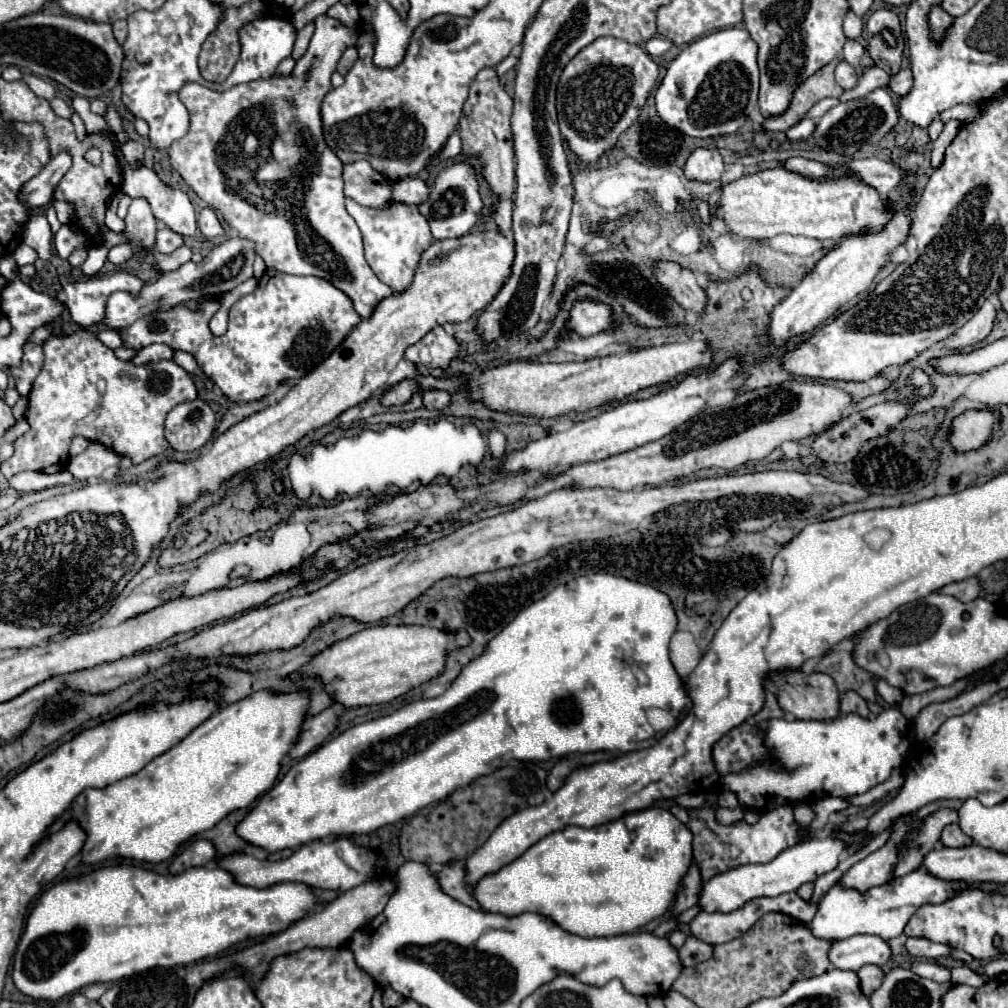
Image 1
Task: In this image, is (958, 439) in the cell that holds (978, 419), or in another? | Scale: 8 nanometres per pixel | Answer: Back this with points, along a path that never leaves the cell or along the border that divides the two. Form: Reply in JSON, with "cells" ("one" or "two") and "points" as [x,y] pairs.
{"cells":"one","points":[[966,427]]}

